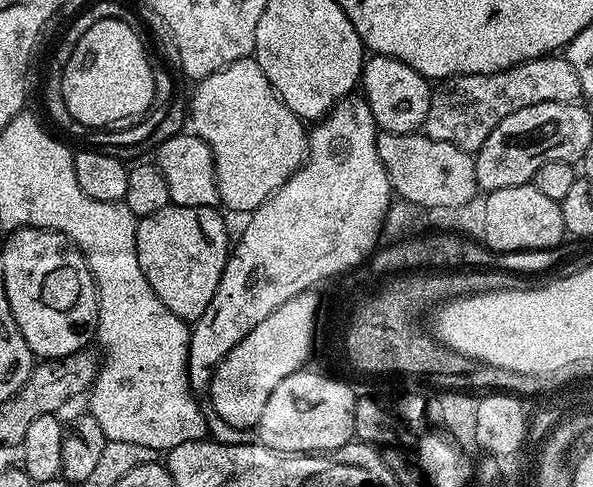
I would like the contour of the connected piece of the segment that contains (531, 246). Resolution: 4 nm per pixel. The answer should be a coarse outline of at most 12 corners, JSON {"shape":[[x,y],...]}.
{"shape":[[535,183],[484,196],[494,252],[558,248],[560,201]]}

